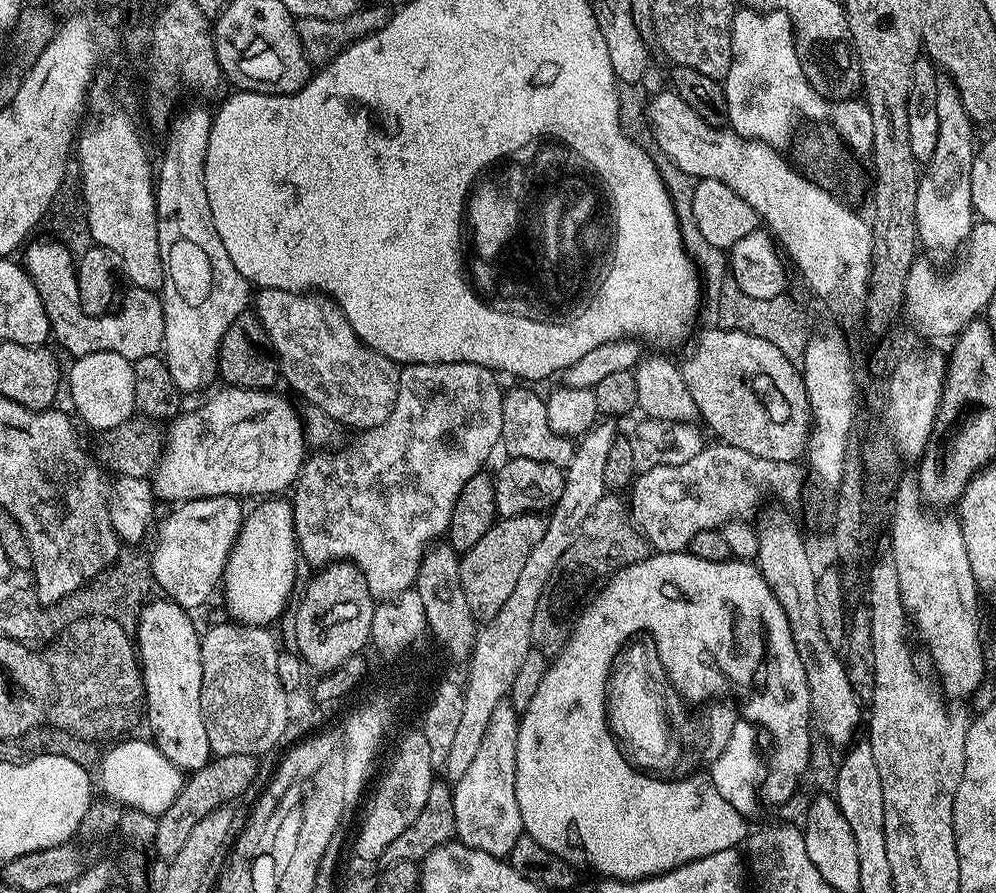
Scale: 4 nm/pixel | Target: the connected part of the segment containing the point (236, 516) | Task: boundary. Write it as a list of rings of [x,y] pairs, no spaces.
[[[235,496],[202,497],[200,500],[186,500],[179,506],[173,507],[173,512],[165,518],[155,529],[156,549],[152,552],[152,569],[150,575],[155,587],[160,588],[167,599],[172,600],[185,610],[200,608],[212,596],[212,591],[221,587],[224,579],[224,567],[228,556],[232,552],[234,542],[240,533],[240,527],[244,525],[246,508]]]

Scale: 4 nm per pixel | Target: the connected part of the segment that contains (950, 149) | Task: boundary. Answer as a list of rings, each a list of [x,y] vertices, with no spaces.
[[[947,78],[937,79],[938,86],[938,142],[934,146],[934,154],[922,168],[918,198],[916,199],[916,235],[919,243],[924,244],[932,252],[952,252],[955,248],[963,249],[969,234],[974,227],[972,211],[972,195],[970,194],[970,174],[972,163],[978,151],[977,129],[962,106],[962,98],[958,90]]]

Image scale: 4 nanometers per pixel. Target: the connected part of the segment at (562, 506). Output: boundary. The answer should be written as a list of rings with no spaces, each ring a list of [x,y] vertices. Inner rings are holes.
[[[603,422],[593,424],[590,431],[579,437],[570,462],[566,465],[562,498],[558,498],[555,508],[551,509],[547,517],[548,525],[546,534],[542,534],[542,542],[538,542],[538,546],[530,550],[530,558],[526,558],[526,567],[522,569],[522,575],[518,577],[510,598],[506,598],[506,606],[502,606],[502,610],[498,610],[498,614],[494,614],[494,618],[477,631],[476,645],[466,666],[469,668],[468,681],[463,681],[462,684],[462,726],[458,726],[455,733],[446,765],[449,781],[455,782],[462,774],[466,774],[470,762],[474,762],[474,757],[478,754],[482,738],[486,735],[490,714],[494,714],[496,707],[505,703],[506,697],[511,693],[514,678],[518,678],[518,670],[522,667],[522,658],[526,658],[533,647],[532,627],[534,610],[538,610],[538,598],[542,598],[542,590],[546,582],[550,582],[562,554],[570,550],[582,522],[586,522],[590,510],[594,510],[594,506],[598,506],[598,502],[606,494],[606,458],[610,458],[610,446],[614,446],[616,439],[618,432]]]

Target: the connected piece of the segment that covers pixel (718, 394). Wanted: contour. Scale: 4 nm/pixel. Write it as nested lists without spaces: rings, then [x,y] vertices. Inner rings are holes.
[[[711,326],[699,334],[684,362],[681,361],[680,369],[687,390],[694,398],[697,415],[723,443],[767,461],[795,463],[805,455],[814,422],[808,386],[801,369],[790,362],[778,346],[746,331]]]

